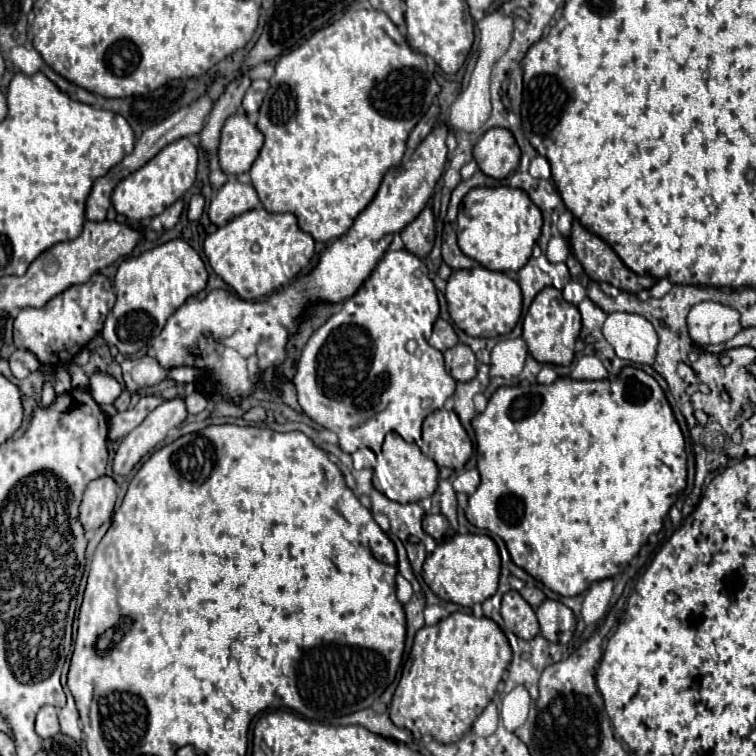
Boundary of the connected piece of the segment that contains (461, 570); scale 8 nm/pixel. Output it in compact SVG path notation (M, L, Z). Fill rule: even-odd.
M457 533L449 541L439 543L437 549L431 555L427 555L423 563L423 579L431 587L431 591L439 595L443 601L451 601L463 607L473 607L475 603L483 603L485 599L495 595L497 583L499 583L499 571L501 571L501 557L495 541L489 535L473 535L473 533L467 533L467 535Z

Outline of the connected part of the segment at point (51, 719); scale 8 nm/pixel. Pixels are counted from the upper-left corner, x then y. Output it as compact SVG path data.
M45 705L39 713L37 713L37 723L35 723L35 731L41 739L47 737L55 737L55 733L59 733L59 721L57 721L57 707Z

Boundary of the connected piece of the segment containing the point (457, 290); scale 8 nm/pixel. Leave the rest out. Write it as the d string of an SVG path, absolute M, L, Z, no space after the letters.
M485 267L453 271L453 275L447 279L445 297L453 323L471 337L509 335L521 317L519 283L509 279L505 273L489 271Z

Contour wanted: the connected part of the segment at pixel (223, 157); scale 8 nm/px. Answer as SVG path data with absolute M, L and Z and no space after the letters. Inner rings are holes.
M237 111L231 115L221 131L219 143L219 165L227 175L239 175L251 169L259 149L263 147L263 133L259 133L257 125L249 121L245 111Z

